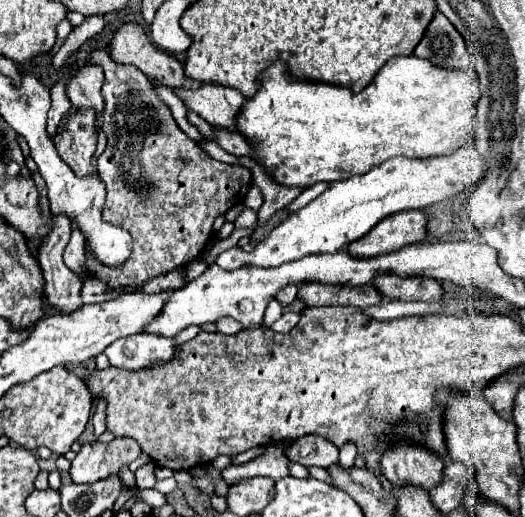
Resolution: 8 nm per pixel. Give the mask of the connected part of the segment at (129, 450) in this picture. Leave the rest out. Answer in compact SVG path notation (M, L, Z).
M128 436L114 438L112 446L100 442L84 444L76 458L72 460L70 468L72 482L76 484L96 482L112 474L118 474L122 466L132 464L140 454L142 454L140 444Z

